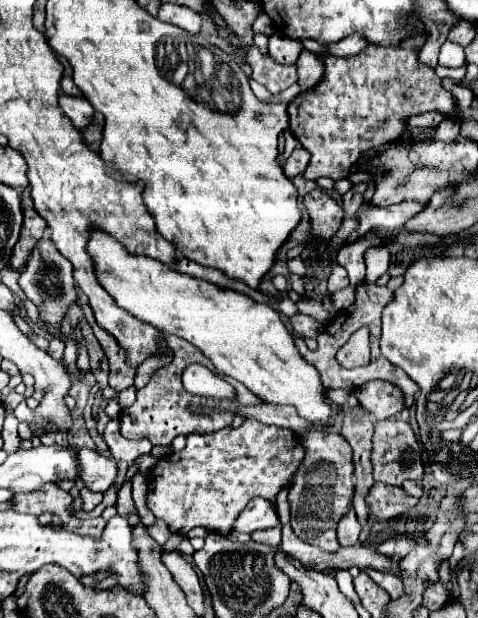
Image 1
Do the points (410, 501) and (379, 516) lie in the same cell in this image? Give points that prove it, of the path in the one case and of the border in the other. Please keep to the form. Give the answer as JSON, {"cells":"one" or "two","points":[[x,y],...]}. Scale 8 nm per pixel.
{"cells":"one","points":[[394,507]]}

